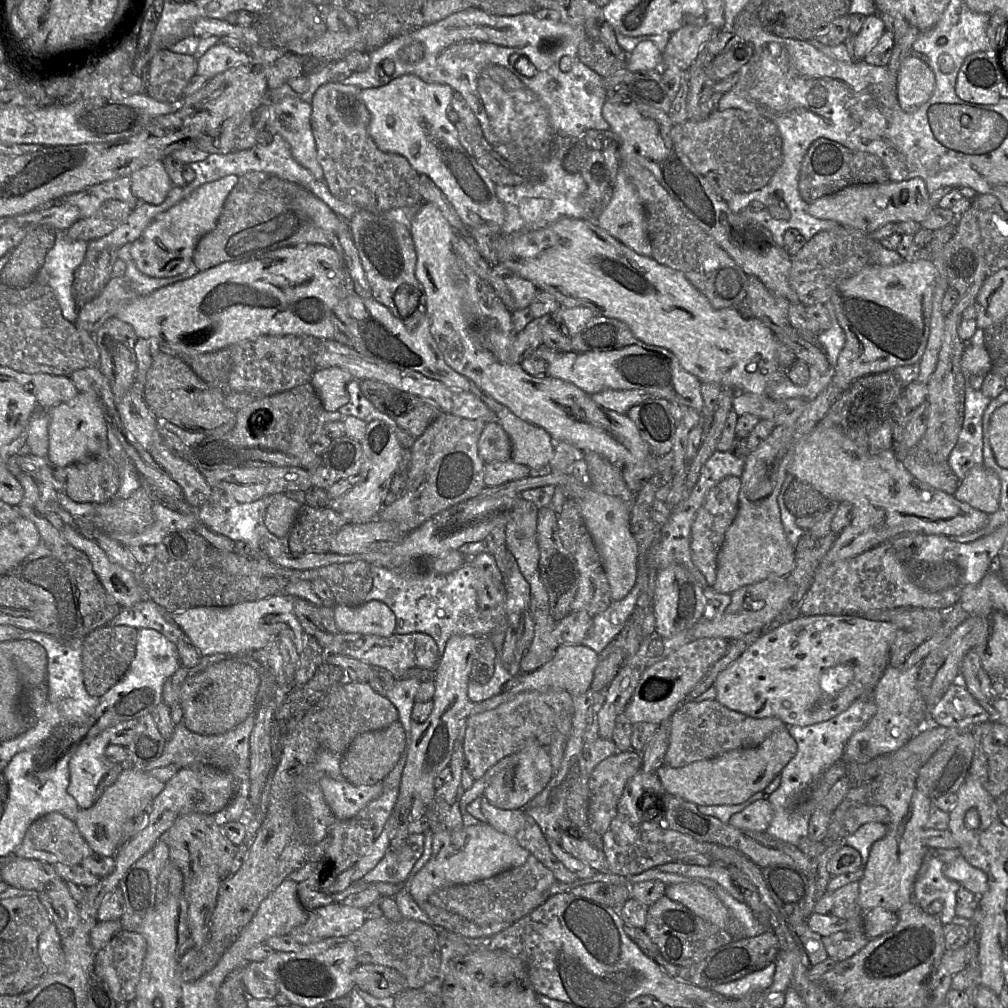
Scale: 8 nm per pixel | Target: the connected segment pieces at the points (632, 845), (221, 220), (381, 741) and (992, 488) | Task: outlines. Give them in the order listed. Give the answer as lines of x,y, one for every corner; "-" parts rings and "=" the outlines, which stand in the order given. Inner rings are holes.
639,770
627,782
618,802
617,813
606,833
602,835
602,851
605,854
609,871
628,878
646,869
668,862
677,862
694,854
708,856
716,863
723,865
738,864
750,876
750,881
755,885
764,904
769,908
774,925
775,917
779,917
782,913
766,887
762,868
734,848
699,841
692,836
670,829
664,821
665,792
666,790
656,773
=
250,171
239,176
224,202
215,228
198,242
192,262
199,271
205,271
258,250
299,244
331,246
341,255
338,238
326,235
324,229
316,227
296,204
296,192
300,189
304,187
265,172
=
397,720
381,730
367,731
356,736
341,756
341,773
354,785
373,785
384,779
407,750
403,724
=
982,464
969,470
954,496
989,515
999,508
1000,490
997,474

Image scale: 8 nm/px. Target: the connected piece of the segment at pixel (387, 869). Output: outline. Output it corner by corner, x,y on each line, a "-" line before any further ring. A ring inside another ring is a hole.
410,834
408,845
400,851
397,857
391,857
388,849
379,863
357,882
405,884
423,853
424,842
425,834

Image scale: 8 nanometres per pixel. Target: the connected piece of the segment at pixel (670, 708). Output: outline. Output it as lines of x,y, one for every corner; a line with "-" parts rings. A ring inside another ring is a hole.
700,638
680,646
646,668
623,711
630,723
650,722
658,726
670,719
696,684
725,655
728,646
729,640
724,638

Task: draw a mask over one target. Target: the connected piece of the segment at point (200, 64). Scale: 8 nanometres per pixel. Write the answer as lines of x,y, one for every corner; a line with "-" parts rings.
219,42
197,60
196,74
213,78
228,69
248,64
250,60
248,53

